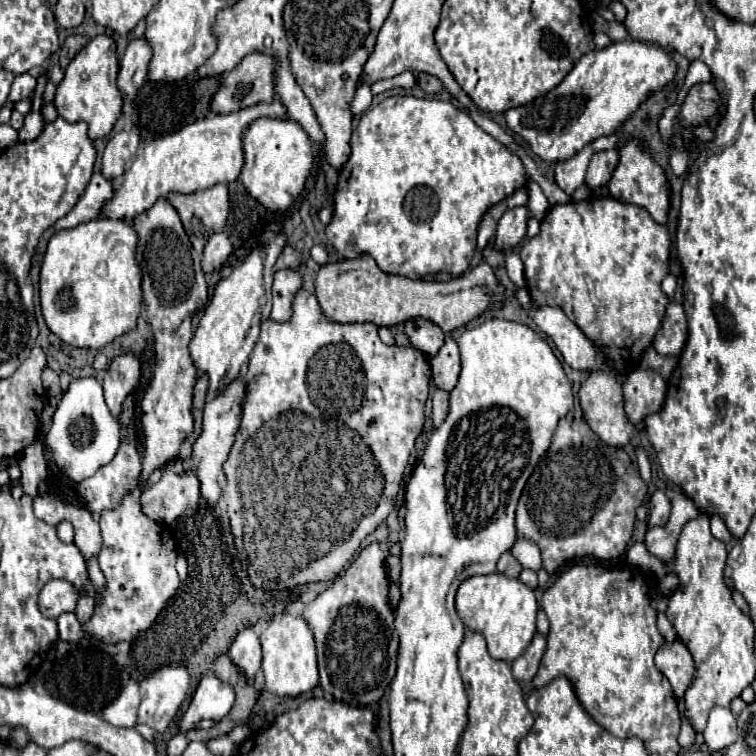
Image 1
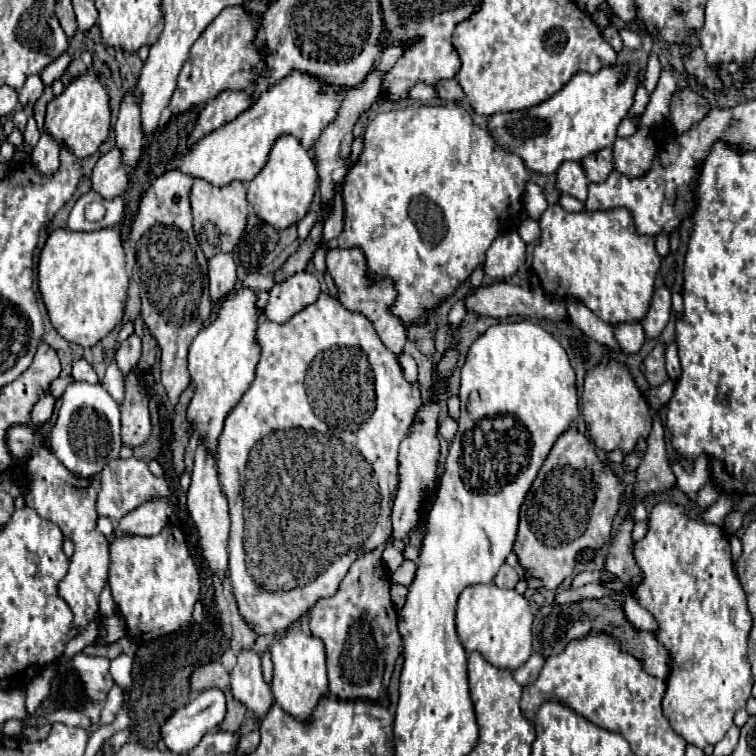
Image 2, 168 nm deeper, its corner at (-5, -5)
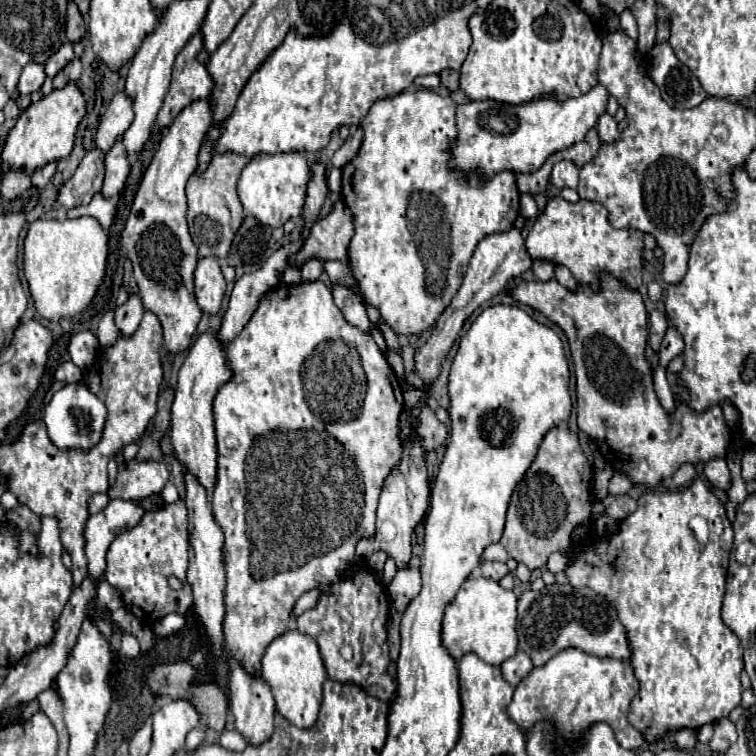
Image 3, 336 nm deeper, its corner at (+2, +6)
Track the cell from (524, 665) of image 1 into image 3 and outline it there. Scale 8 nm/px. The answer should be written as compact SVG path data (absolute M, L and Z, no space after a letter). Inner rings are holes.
M519 650L513 658L509 658L509 660L505 660L505 662L501 664L501 670L503 670L505 680L507 680L509 684L517 686L517 684L533 670L533 662L531 662L531 658L529 658L527 652Z

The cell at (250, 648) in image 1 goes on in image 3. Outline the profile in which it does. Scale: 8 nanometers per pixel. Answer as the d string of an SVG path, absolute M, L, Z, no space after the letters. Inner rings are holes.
M233 662L229 676L229 702L235 718L235 728L247 738L249 744L261 744L273 734L275 700L269 684L263 680L261 674L249 674L239 662Z

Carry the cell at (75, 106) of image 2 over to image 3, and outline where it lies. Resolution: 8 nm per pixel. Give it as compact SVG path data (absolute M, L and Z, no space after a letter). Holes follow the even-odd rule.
M69 82L67 86L53 90L51 94L45 94L39 102L33 102L25 112L21 112L17 124L11 128L5 148L3 148L3 172L9 168L25 168L25 172L33 174L35 168L45 166L47 162L67 158L75 144L75 134L81 124L81 120L87 114L87 102L83 90Z

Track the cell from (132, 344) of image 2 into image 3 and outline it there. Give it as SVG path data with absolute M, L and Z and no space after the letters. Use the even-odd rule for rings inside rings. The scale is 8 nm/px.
M129 296L129 300L115 310L115 326L119 328L121 336L129 338L137 332L141 318L143 318L143 304L139 296Z

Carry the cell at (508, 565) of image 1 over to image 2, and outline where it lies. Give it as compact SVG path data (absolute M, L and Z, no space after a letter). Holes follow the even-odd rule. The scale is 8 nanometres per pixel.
M504 563L500 567L500 571L496 573L496 577L494 577L494 583L498 587L504 587L504 589L514 589L514 585L518 583L518 573L514 571L514 567L510 567L508 563Z

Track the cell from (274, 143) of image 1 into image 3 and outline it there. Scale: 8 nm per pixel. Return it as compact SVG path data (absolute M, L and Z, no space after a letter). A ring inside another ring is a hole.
M301 152L287 154L259 154L247 162L237 182L237 194L243 208L261 224L271 228L283 226L289 218L297 218L305 204L305 190L309 182L309 164Z

